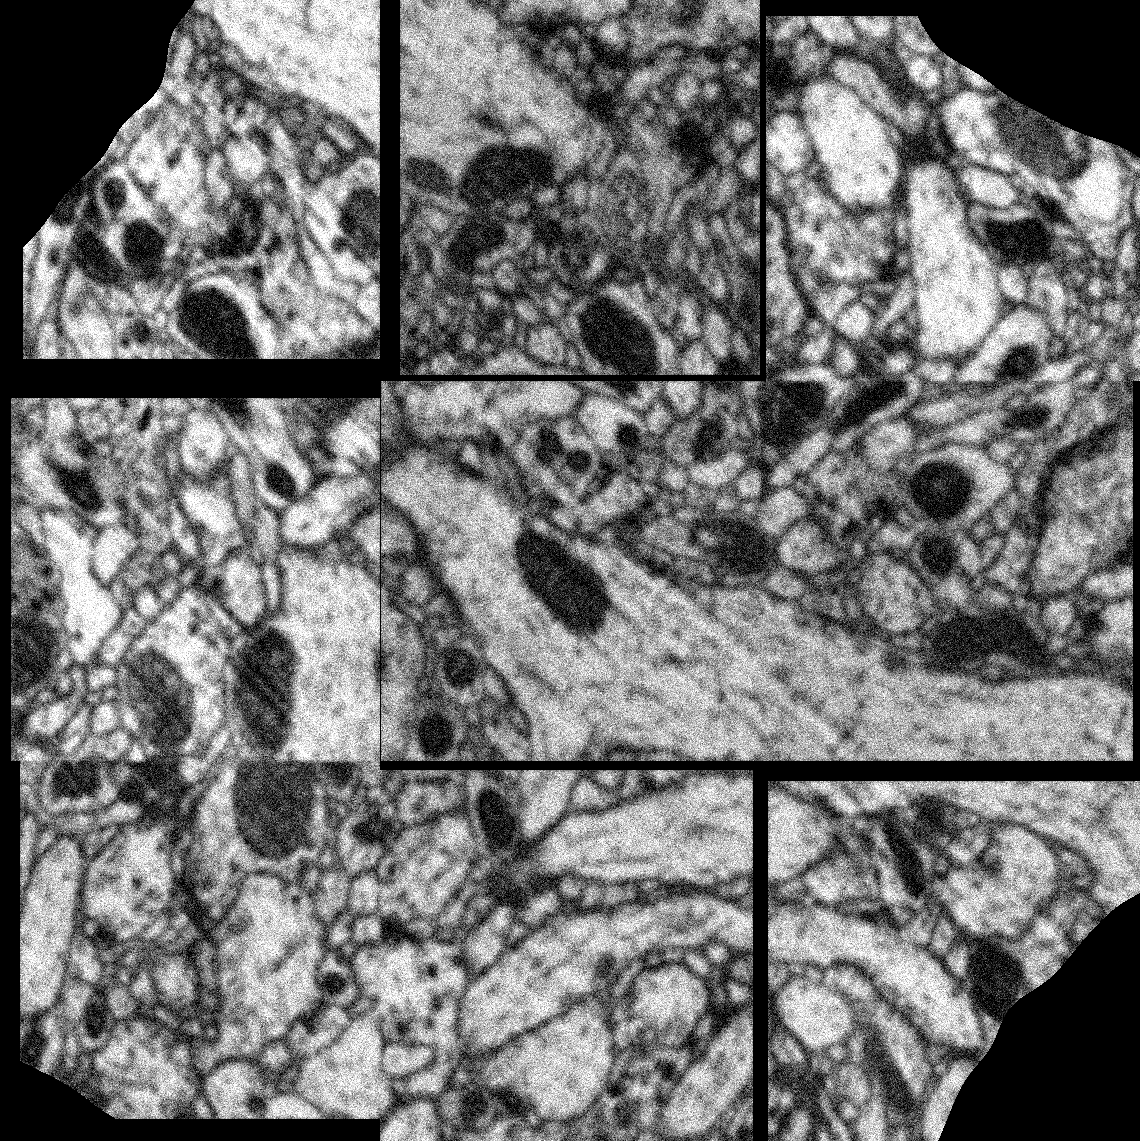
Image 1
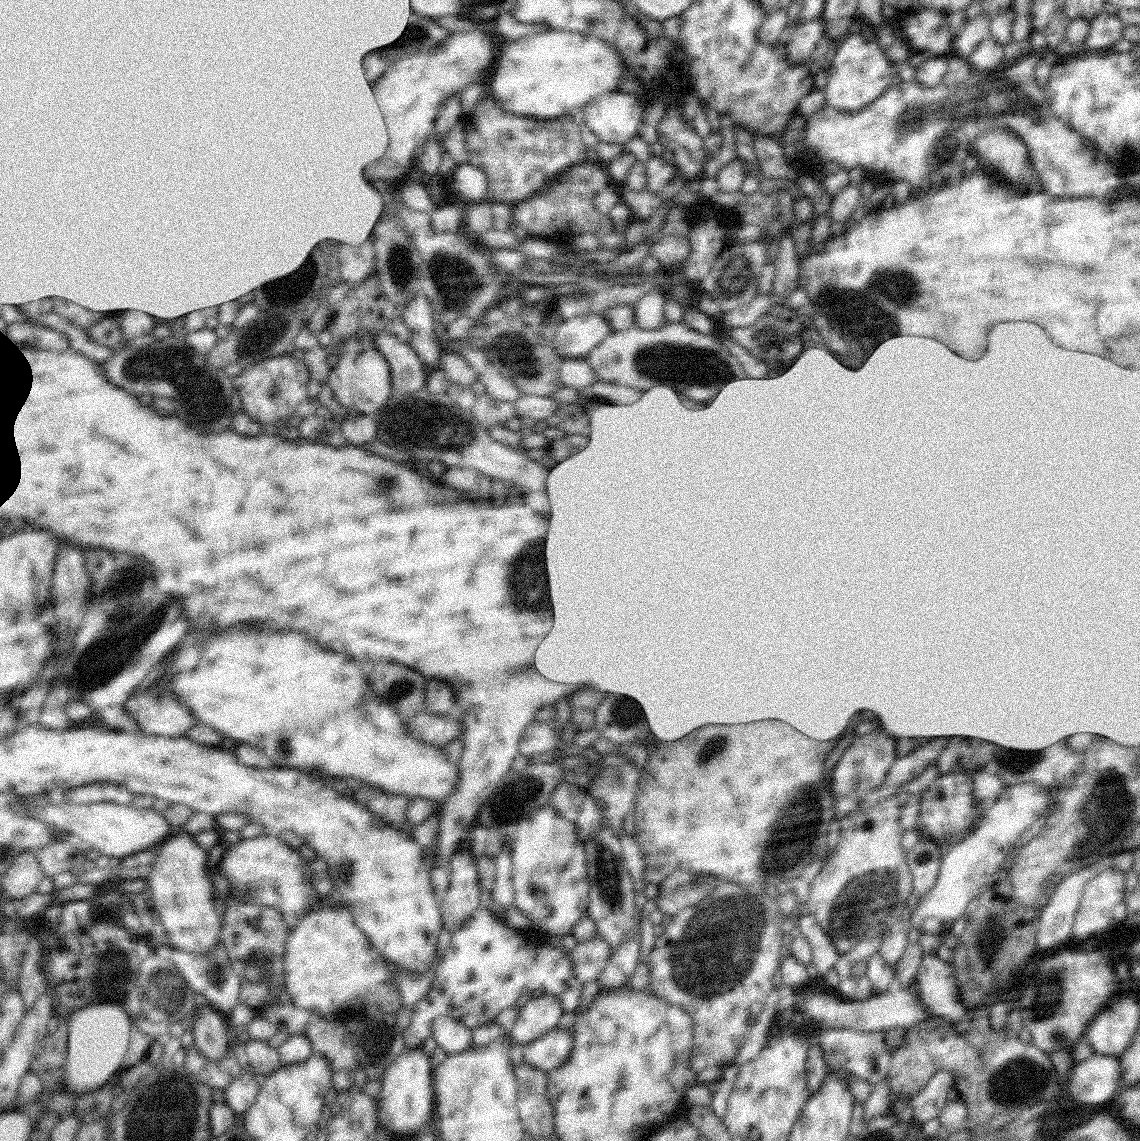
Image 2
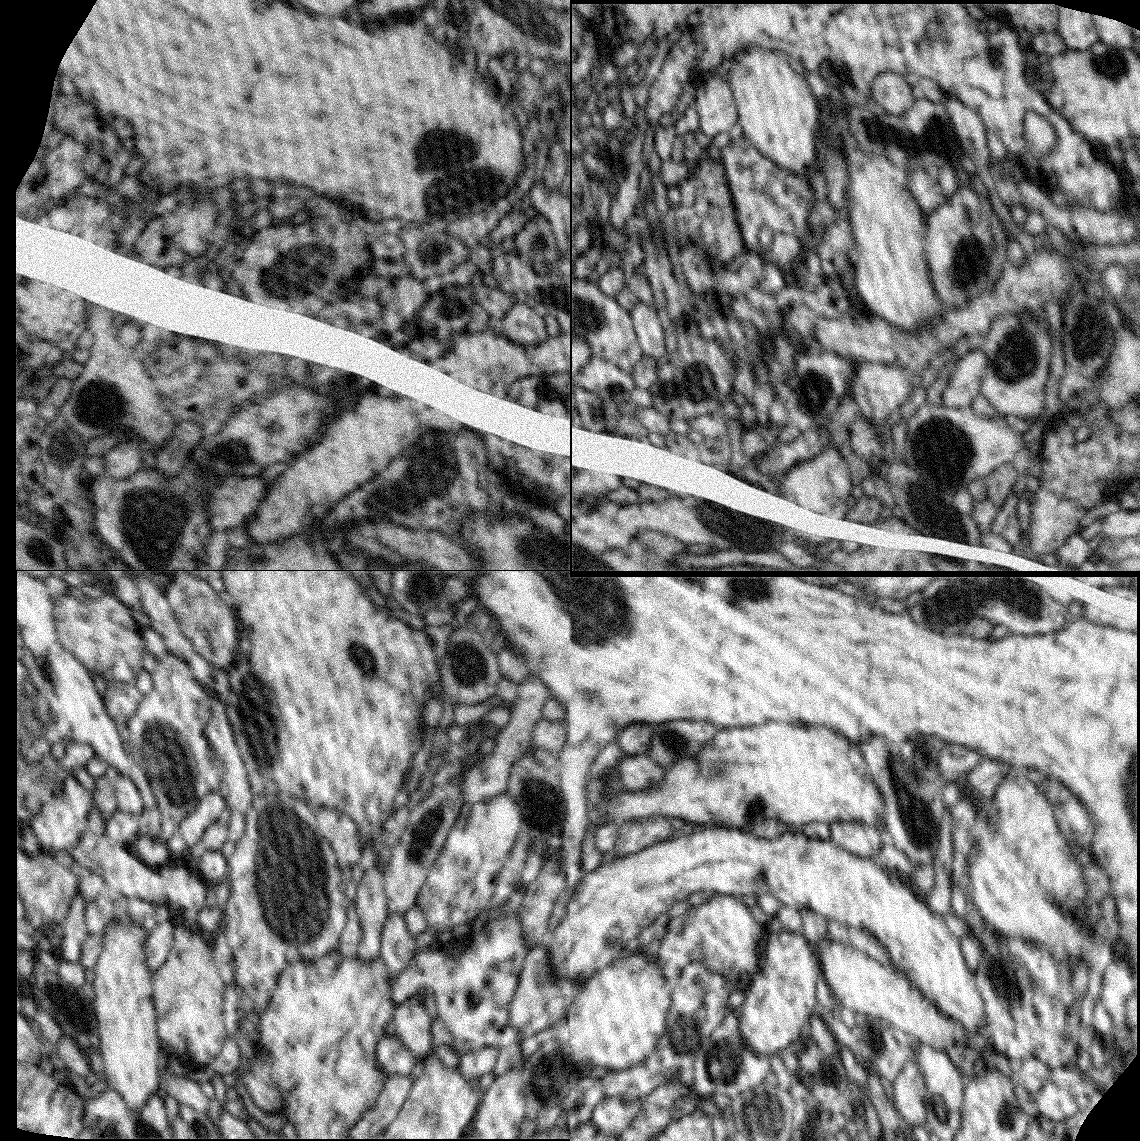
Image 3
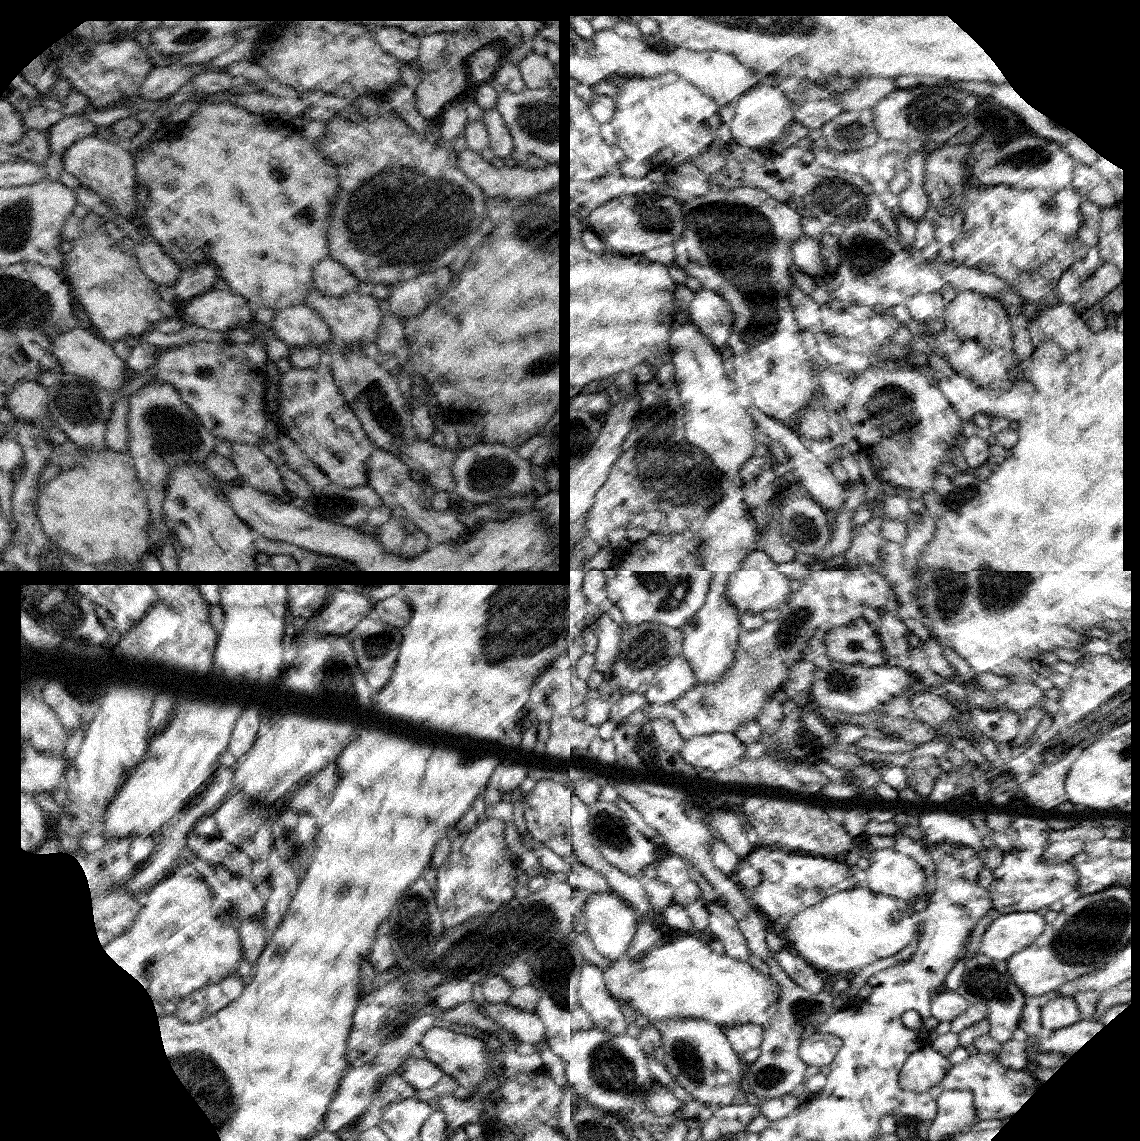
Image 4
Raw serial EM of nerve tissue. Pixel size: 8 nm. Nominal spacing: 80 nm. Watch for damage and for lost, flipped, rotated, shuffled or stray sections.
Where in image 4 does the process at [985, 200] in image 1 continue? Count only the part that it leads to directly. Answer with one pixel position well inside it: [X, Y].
[821, 1049]

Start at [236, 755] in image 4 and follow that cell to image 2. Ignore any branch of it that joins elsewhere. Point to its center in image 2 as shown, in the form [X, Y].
[155, 713]

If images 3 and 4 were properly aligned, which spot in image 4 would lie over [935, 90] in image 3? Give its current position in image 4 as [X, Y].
[812, 1087]

